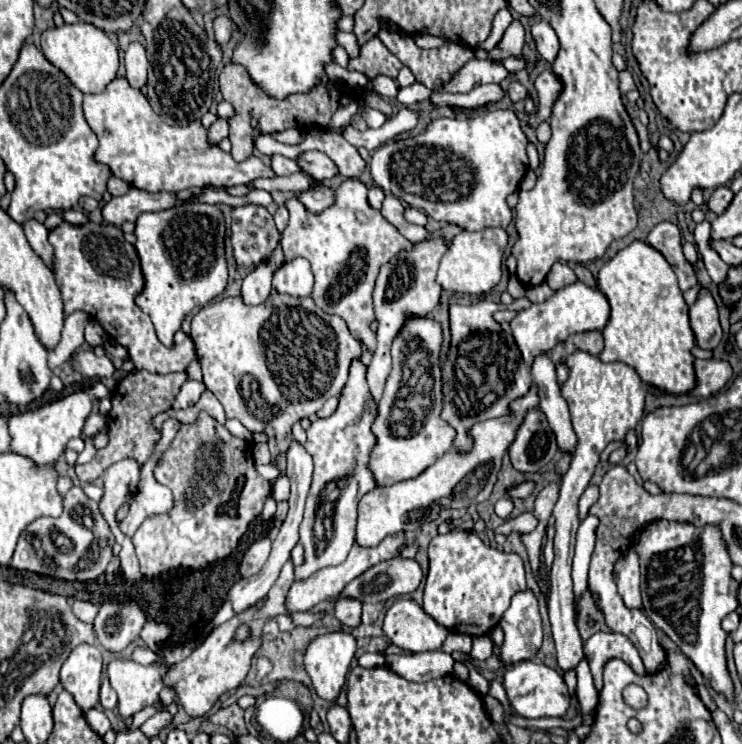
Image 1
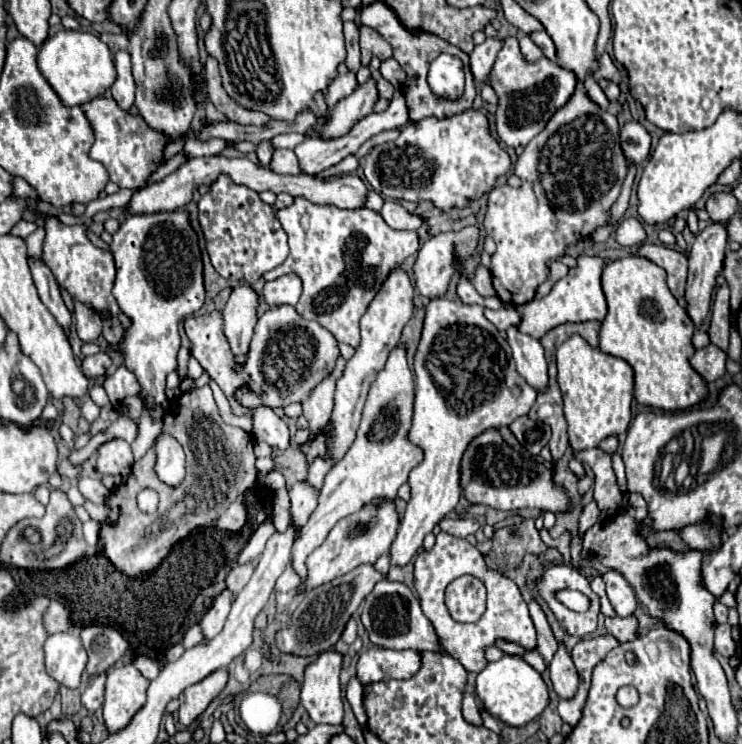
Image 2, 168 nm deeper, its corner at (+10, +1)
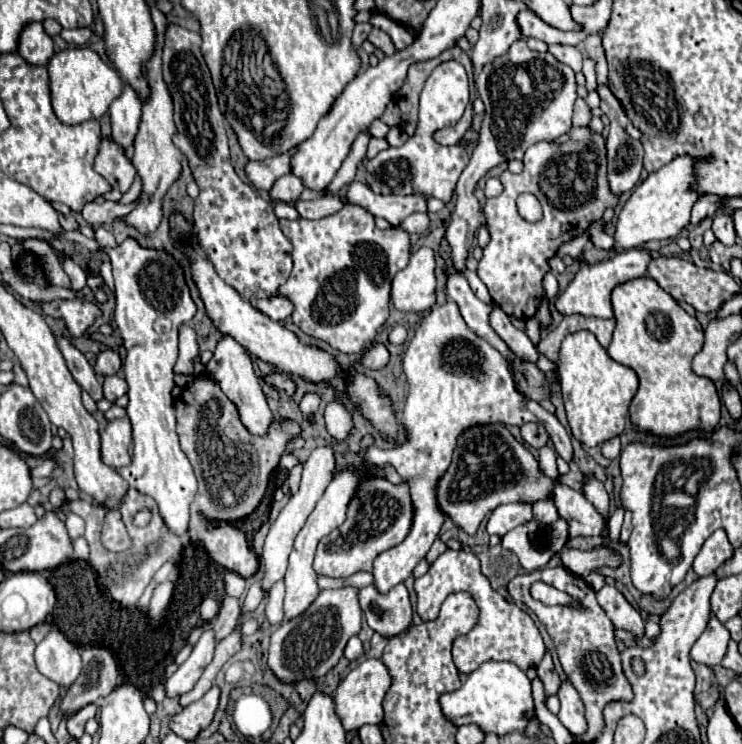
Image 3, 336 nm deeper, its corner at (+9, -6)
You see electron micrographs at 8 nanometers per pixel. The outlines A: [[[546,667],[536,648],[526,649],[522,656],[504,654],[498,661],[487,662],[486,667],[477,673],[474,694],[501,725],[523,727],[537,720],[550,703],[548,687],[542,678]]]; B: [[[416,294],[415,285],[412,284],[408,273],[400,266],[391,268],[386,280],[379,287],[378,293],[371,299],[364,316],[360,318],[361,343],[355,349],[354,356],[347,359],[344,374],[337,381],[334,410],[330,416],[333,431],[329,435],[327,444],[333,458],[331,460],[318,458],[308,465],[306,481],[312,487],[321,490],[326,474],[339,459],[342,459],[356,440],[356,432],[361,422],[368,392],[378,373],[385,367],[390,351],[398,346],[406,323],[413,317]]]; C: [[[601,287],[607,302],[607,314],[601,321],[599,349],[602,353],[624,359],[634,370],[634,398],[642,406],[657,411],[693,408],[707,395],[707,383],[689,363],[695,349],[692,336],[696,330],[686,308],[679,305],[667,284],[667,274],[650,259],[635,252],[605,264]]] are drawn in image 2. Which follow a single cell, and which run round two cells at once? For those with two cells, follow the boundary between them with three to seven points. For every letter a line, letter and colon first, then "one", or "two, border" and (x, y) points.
A: two, border (520, 658), (531, 664), (541, 674)
B: one
C: one

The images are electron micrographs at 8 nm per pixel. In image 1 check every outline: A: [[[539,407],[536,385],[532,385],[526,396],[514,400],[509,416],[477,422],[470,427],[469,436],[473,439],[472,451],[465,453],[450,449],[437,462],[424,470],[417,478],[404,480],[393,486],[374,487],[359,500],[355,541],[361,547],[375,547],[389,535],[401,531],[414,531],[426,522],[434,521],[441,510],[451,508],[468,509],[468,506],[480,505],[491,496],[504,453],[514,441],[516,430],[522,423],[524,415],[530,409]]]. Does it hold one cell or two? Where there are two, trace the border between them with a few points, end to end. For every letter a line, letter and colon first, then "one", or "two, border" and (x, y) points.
A: one

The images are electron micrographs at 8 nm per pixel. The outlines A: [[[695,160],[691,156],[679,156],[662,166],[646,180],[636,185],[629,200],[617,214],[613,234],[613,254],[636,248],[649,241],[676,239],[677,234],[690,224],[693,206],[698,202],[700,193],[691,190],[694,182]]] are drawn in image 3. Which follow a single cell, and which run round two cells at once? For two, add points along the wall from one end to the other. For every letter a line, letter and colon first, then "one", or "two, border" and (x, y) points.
A: one

